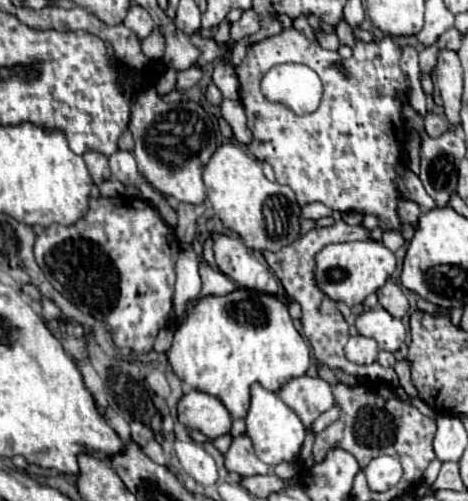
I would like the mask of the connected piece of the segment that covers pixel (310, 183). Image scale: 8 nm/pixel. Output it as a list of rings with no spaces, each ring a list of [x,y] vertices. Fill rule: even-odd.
[[[295,28],[283,30],[279,36],[271,36],[247,50],[241,66],[235,68],[241,84],[241,102],[247,114],[247,126],[253,132],[253,142],[247,146],[251,154],[259,160],[263,158],[275,170],[275,178],[279,184],[291,186],[301,206],[309,202],[323,202],[331,210],[339,212],[359,212],[359,214],[375,214],[381,220],[383,230],[399,230],[399,216],[395,212],[399,194],[395,186],[397,164],[403,154],[405,140],[405,122],[401,116],[401,100],[399,94],[409,88],[409,80],[401,74],[399,68],[401,48],[391,40],[383,38],[381,42],[357,42],[353,46],[351,58],[341,58],[339,52],[331,52],[321,48],[319,44],[311,44],[301,32]],[[299,62],[313,68],[323,86],[321,106],[313,114],[297,116],[281,104],[273,104],[261,96],[259,82],[275,64]]]

